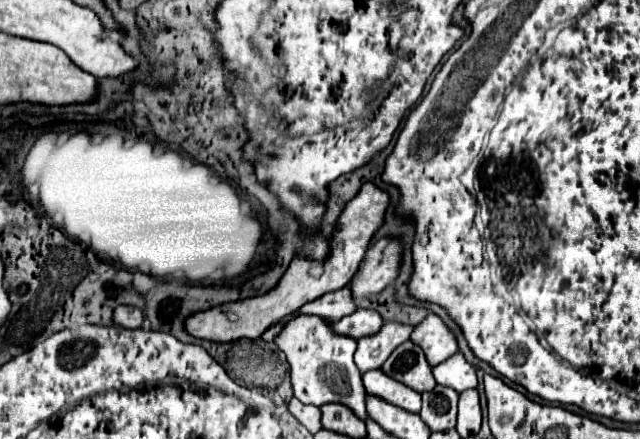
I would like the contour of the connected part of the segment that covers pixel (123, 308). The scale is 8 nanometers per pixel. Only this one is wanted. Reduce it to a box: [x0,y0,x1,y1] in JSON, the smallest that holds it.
[112,305,144,329]

